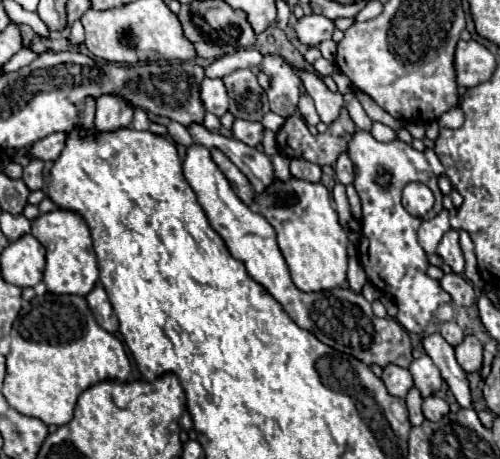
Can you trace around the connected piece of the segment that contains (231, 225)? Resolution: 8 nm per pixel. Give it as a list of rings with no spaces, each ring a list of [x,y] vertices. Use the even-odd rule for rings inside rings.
[[[190,145],[182,167],[184,167],[184,177],[194,189],[198,203],[206,211],[212,229],[224,239],[232,257],[246,265],[248,275],[258,285],[262,285],[262,289],[270,297],[274,297],[282,305],[282,309],[298,327],[310,331],[324,345],[340,353],[352,355],[366,365],[386,367],[394,363],[398,367],[408,367],[412,363],[414,357],[412,357],[412,343],[408,331],[392,317],[384,317],[384,319],[376,317],[372,313],[370,303],[362,297],[362,293],[344,287],[318,291],[318,293],[304,293],[292,283],[288,265],[276,245],[276,233],[272,225],[262,215],[252,213],[252,209],[236,197],[236,193],[232,191],[230,183],[212,161],[210,151],[206,147]]]

